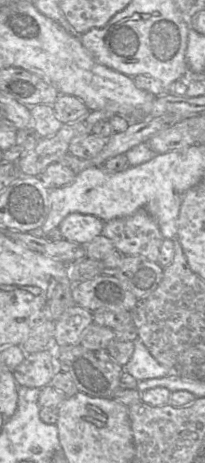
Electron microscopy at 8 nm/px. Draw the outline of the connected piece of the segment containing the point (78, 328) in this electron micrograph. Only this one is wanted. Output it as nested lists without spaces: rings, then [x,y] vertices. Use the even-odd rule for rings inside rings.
[[[77,305],[66,309],[55,323],[53,345],[63,347],[80,344],[84,330],[91,323],[91,311]]]

